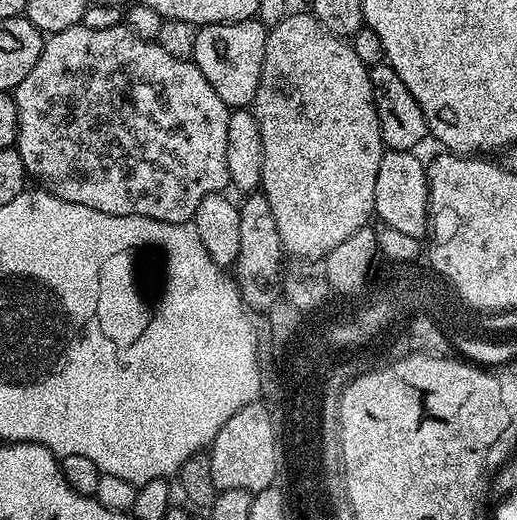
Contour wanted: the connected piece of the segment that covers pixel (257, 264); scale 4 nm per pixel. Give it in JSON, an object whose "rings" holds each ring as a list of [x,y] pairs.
{"rings":[[[255,191],[241,198],[238,210],[240,211],[240,255],[232,266],[233,276],[238,283],[238,290],[242,293],[242,299],[251,310],[272,310],[279,304],[284,293],[284,266],[278,261],[278,252],[283,247],[280,243],[280,231],[276,231],[276,218],[272,215],[272,207],[268,199],[261,192]]]}

